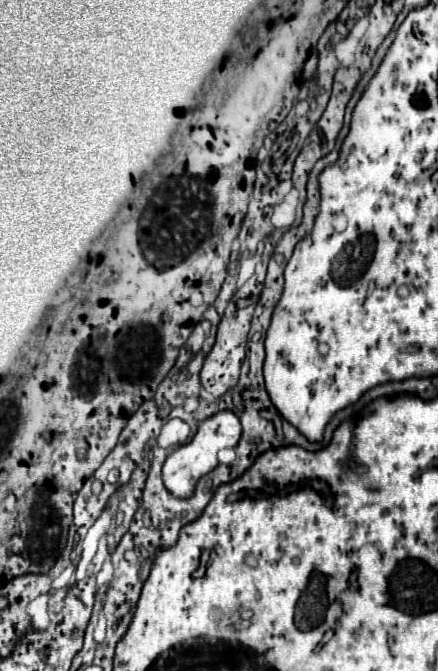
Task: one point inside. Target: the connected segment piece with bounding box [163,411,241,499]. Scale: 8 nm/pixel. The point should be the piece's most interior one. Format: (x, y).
(184, 467)

